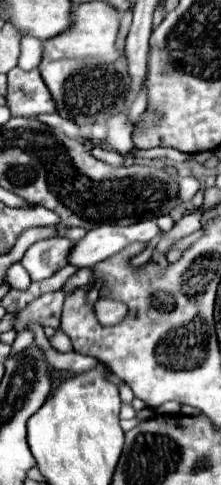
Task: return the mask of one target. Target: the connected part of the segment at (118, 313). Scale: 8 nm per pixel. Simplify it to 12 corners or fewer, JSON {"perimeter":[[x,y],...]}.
{"perimeter":[[98,299],[94,311],[102,325],[116,325],[128,313],[124,303]]}

